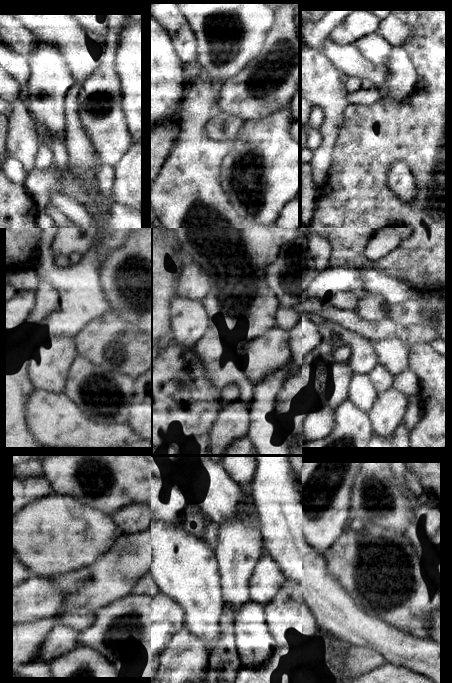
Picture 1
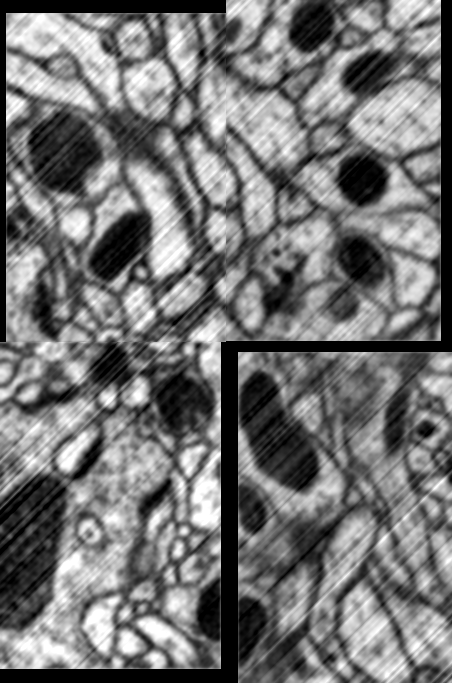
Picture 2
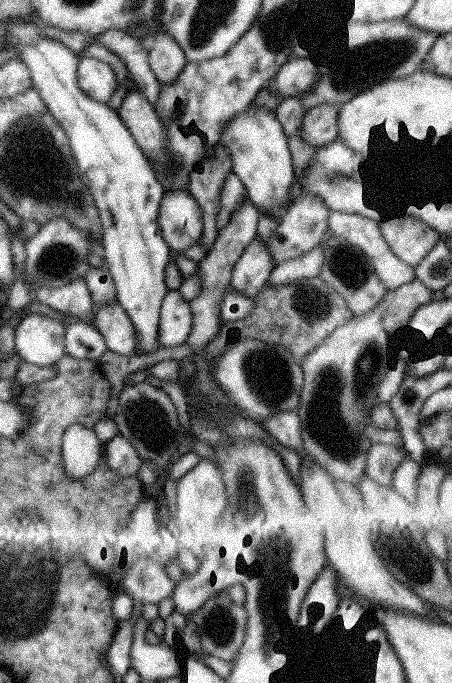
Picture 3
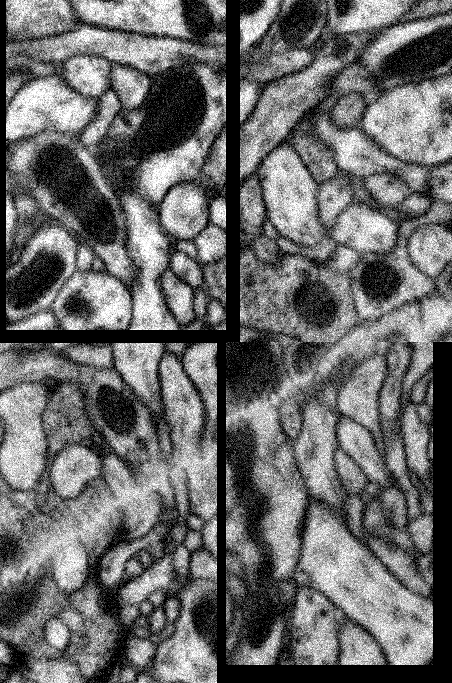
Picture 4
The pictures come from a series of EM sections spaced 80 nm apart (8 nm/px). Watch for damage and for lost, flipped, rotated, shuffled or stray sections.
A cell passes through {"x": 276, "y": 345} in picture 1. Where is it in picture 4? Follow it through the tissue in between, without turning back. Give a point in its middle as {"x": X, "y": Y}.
{"x": 178, "y": 298}

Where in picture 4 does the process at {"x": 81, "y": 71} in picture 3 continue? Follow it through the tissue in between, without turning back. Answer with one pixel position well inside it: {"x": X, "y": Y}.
{"x": 89, "y": 75}

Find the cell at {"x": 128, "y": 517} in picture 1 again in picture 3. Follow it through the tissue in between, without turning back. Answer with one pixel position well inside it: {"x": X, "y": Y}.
{"x": 319, "y": 127}

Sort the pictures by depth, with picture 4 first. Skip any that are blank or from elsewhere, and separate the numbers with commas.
4, 3, 2, 1

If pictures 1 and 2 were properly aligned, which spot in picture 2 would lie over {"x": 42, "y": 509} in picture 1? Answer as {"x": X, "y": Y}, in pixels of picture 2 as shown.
{"x": 411, "y": 143}

